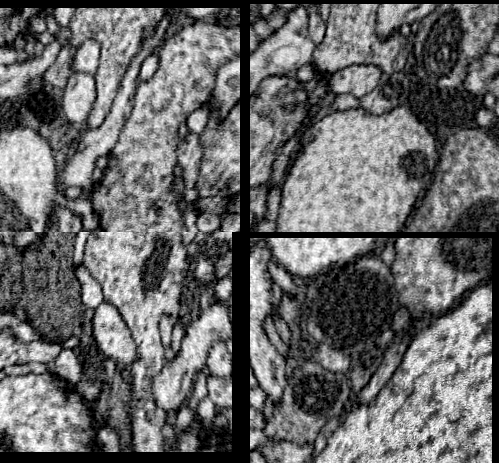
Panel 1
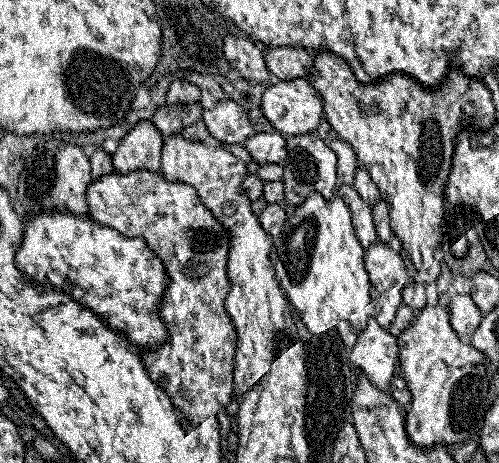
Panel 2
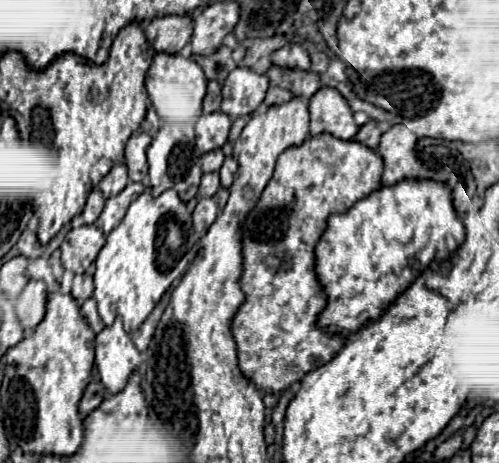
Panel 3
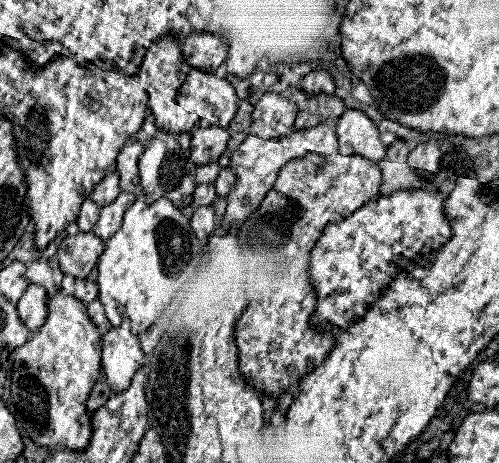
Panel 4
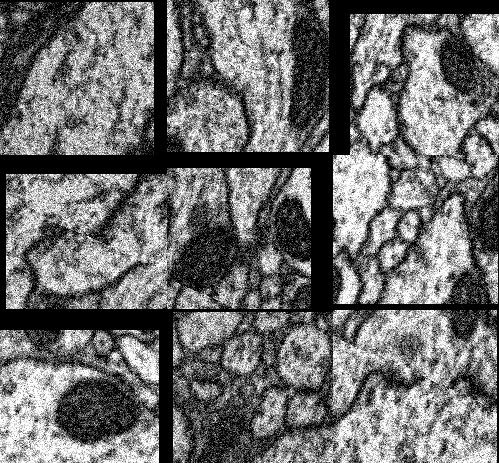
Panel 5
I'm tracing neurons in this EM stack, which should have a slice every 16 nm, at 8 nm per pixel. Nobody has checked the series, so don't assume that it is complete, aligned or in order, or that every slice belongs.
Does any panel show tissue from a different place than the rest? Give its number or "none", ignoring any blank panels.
1

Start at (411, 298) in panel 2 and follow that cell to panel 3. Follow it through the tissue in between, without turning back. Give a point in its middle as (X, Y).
(82, 287)

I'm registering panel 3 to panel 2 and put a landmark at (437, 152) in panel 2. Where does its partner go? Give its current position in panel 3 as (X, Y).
(35, 140)

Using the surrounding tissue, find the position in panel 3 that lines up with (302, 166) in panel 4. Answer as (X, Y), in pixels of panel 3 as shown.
(299, 152)

